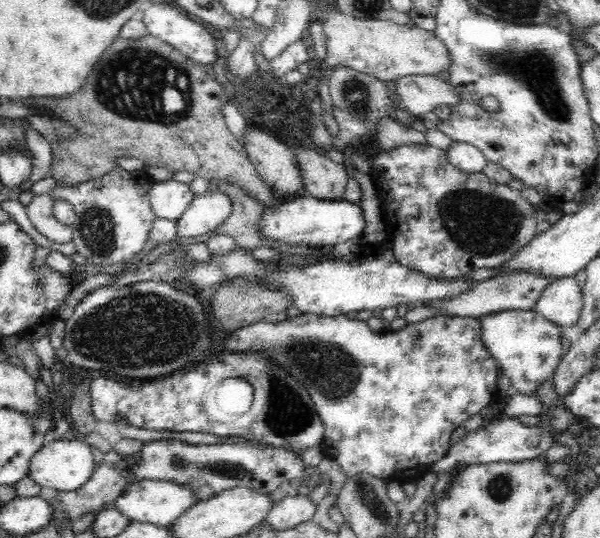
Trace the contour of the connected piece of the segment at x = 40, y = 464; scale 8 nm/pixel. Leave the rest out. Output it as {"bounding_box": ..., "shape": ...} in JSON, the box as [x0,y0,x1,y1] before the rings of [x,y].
{"bounding_box":[26,437,94,492],"shape":[[[62,437],[42,445],[33,455],[29,463],[29,471],[26,477],[32,478],[40,489],[52,487],[58,492],[69,492],[82,487],[93,474],[94,459],[92,448],[86,446],[80,439]]]}

